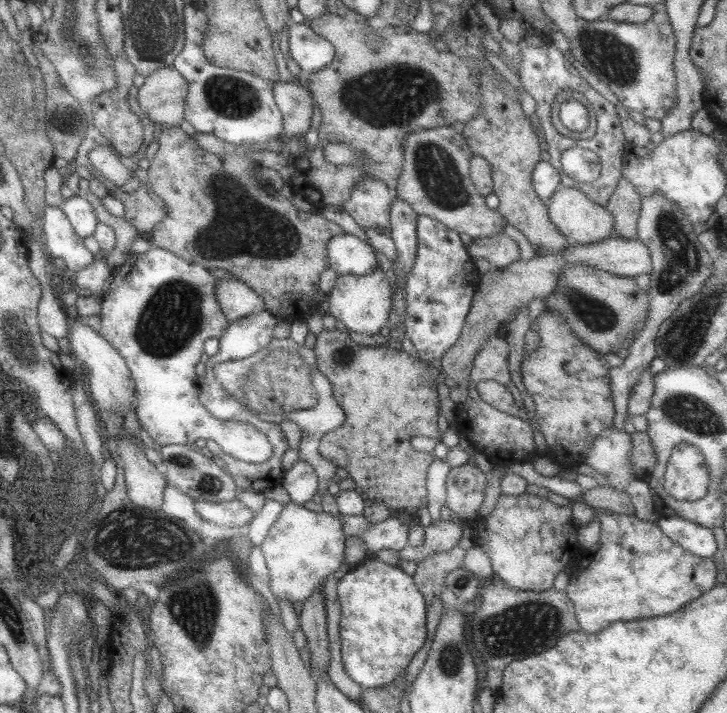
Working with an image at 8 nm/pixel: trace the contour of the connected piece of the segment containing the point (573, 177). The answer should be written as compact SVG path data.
M572 146L560 154L563 177L567 181L593 184L600 176L600 163L597 156L589 150Z

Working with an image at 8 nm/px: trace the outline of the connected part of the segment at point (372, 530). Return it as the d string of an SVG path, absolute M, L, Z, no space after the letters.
M359 513L353 516L337 516L346 536L356 536L365 544L366 550L377 552L381 549L400 551L408 544L408 528L401 519L387 517L381 522L368 522Z

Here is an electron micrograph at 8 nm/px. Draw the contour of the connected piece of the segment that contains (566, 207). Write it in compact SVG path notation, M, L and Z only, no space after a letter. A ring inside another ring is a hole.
M559 186L546 204L547 216L557 231L567 240L568 246L594 244L613 236L613 215L601 205L589 200L575 187Z

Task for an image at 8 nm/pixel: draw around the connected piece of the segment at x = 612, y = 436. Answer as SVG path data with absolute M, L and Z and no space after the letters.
M612 426L601 430L593 438L587 451L584 465L590 467L604 485L625 491L625 483L635 479L631 472L631 431L617 430Z

